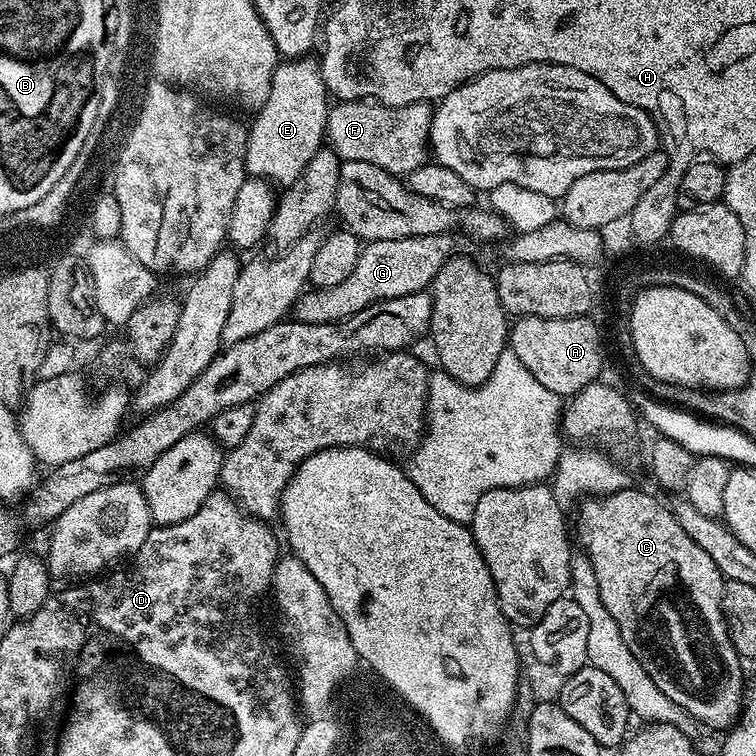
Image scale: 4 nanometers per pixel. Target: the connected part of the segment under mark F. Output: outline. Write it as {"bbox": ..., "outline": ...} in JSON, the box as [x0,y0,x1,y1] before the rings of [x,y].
{"bbox":[326,98,433,178],"outline":[[[367,98],[342,100],[329,107],[326,144],[341,161],[374,162],[374,166],[382,166],[382,170],[391,176],[406,178],[426,163],[430,152],[428,135],[433,111],[433,105],[428,102],[395,108]]]}

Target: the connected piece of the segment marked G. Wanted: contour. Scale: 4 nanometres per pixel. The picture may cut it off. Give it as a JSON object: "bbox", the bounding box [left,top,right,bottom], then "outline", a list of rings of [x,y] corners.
{"bbox":[294,234,453,324],"outline":[[[445,234],[365,243],[360,249],[360,257],[354,270],[339,286],[312,288],[300,293],[300,298],[294,305],[295,319],[315,324],[338,324],[379,300],[402,298],[406,294],[425,291],[438,270],[453,255],[452,238]]]}

